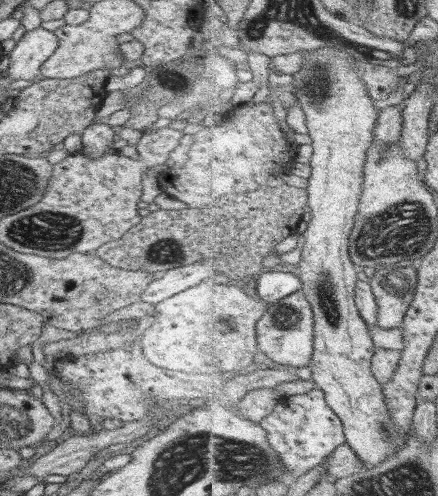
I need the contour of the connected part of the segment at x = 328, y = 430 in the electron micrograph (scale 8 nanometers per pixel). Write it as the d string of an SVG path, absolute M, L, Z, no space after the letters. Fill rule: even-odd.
M316 386L307 393L285 397L270 416L261 421L261 426L269 432L271 446L279 452L284 466L294 478L303 476L315 466L325 463L333 456L335 449L347 443L346 427L343 426L342 418L327 402L324 390Z

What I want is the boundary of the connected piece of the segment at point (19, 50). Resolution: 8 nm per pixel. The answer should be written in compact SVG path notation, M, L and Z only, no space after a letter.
M37 27L25 31L6 57L5 75L13 80L35 80L39 65L55 50L58 40L54 31Z

